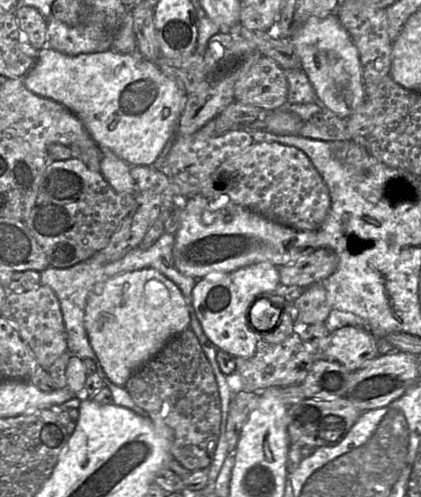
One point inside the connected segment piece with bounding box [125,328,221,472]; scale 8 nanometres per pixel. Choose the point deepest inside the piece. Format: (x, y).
(177, 387)

